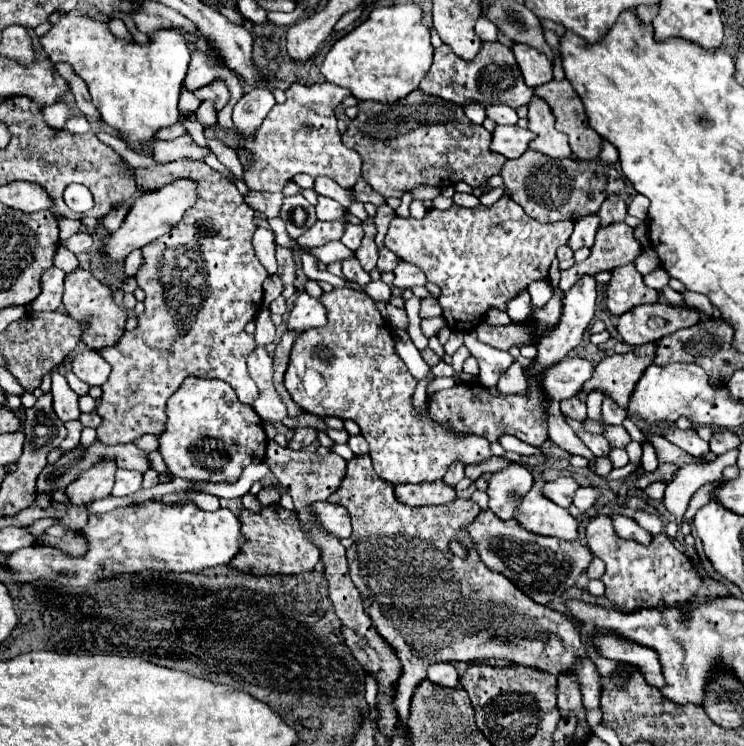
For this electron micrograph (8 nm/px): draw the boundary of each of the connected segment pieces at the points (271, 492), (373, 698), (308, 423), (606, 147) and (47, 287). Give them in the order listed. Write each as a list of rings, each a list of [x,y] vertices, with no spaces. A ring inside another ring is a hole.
[[[264,486],[256,495],[264,506],[278,504],[281,495],[276,486]]]
[[[368,676],[366,678],[366,702],[370,708],[376,708],[378,706],[378,696],[380,696],[380,688],[378,688],[378,682]]]
[[[302,412],[294,418],[285,418],[282,422],[288,428],[318,428],[318,430],[328,430],[324,418],[318,418],[314,414],[308,414],[308,412]]]
[[[602,140],[602,150],[600,150],[600,156],[598,158],[602,162],[606,162],[606,164],[614,164],[618,160],[618,150],[608,140]]]
[[[60,268],[46,270],[42,276],[42,292],[30,304],[30,308],[36,312],[58,310],[62,304],[62,294],[64,294],[64,278],[66,278],[66,272]]]

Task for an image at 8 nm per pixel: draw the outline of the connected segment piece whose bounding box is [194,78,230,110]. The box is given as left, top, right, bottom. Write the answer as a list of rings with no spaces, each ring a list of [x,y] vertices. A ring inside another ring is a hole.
[[[216,78],[214,82],[194,90],[194,94],[198,94],[202,100],[214,100],[216,110],[222,110],[228,104],[228,100],[230,100],[228,86],[226,86],[226,82],[222,78]]]

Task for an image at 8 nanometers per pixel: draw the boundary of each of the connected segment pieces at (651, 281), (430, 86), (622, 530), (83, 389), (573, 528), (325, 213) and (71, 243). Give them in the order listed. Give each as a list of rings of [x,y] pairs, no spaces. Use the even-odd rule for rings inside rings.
[[[658,268],[658,270],[654,270],[652,274],[644,276],[644,282],[646,282],[650,288],[654,288],[654,290],[660,292],[664,286],[668,286],[668,282],[670,282],[670,274],[668,274],[664,268]]]
[[[500,42],[484,44],[478,52],[478,56],[470,62],[458,58],[450,46],[442,44],[440,48],[434,50],[432,68],[426,74],[426,78],[422,80],[420,88],[426,94],[440,96],[440,98],[460,104],[460,106],[468,106],[474,102],[474,104],[482,104],[484,108],[488,108],[490,104],[506,104],[510,108],[518,108],[532,100],[532,88],[528,88],[524,84],[520,68],[514,60],[514,52]]]
[[[612,514],[610,518],[612,518],[612,526],[620,538],[632,538],[642,544],[646,544],[646,540],[652,540],[652,534],[646,532],[644,528],[640,528],[632,518],[622,516],[622,514]]]
[[[68,372],[68,374],[66,374],[66,380],[68,380],[68,384],[74,388],[74,392],[76,392],[78,396],[84,396],[84,394],[90,390],[90,386],[88,386],[86,382],[82,382],[74,372]]]
[[[542,472],[532,474],[534,474],[534,486],[522,500],[516,512],[516,520],[520,520],[526,530],[538,532],[542,536],[556,536],[568,542],[578,540],[576,518],[568,510],[556,506],[546,496],[542,496],[546,478]]]
[[[318,196],[316,216],[318,220],[340,220],[344,216],[344,206],[328,196]]]
[[[78,232],[78,234],[74,234],[74,236],[66,242],[66,248],[78,256],[78,254],[88,252],[88,250],[92,248],[92,244],[94,244],[94,236],[92,236],[92,234],[88,234],[88,232]]]

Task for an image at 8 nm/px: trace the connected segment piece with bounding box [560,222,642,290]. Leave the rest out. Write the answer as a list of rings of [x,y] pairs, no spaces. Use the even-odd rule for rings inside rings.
[[[618,222],[606,228],[598,228],[590,258],[580,264],[574,264],[570,270],[564,270],[560,286],[562,290],[568,290],[582,274],[612,272],[614,268],[634,264],[640,252],[642,246],[634,238],[634,228],[630,228],[628,224]]]

